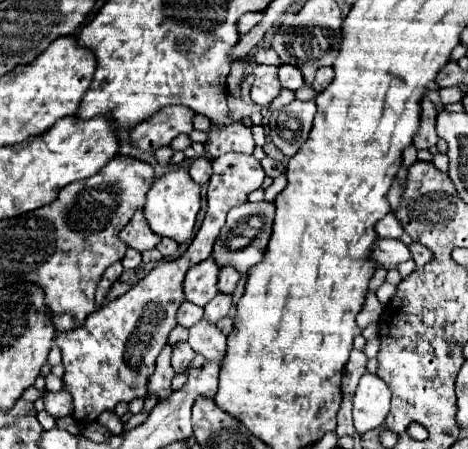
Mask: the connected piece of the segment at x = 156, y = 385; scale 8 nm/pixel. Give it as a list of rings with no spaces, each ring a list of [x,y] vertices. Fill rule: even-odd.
[[[166,345],[162,349],[162,353],[158,355],[158,361],[156,361],[156,371],[154,375],[150,377],[150,391],[148,395],[158,395],[158,399],[162,401],[166,395],[172,393],[170,389],[170,381],[174,379],[174,369],[170,365],[170,357],[172,357],[172,347]]]

